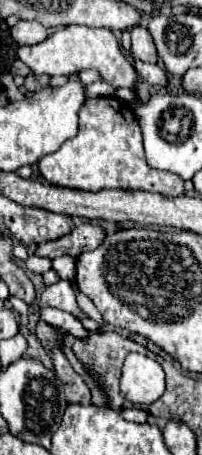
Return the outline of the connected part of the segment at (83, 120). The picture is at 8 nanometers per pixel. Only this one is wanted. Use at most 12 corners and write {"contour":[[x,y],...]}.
{"contour":[[89,98],[79,132],[39,160],[77,190],[181,196],[153,170],[127,102]]}

